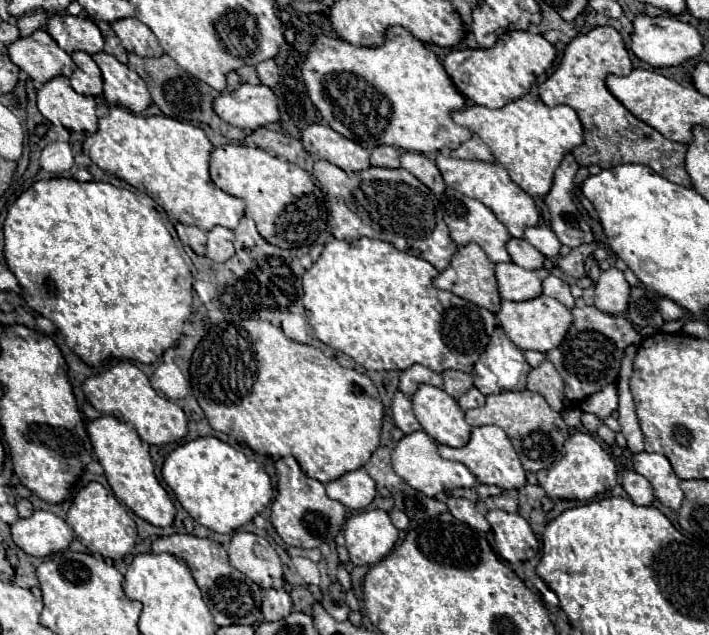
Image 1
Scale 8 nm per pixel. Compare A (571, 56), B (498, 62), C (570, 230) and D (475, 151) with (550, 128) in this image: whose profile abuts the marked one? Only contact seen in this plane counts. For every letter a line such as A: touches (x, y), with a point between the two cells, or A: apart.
A: touches (574, 111)
B: touches (497, 108)
C: touches (554, 173)
D: touches (486, 145)

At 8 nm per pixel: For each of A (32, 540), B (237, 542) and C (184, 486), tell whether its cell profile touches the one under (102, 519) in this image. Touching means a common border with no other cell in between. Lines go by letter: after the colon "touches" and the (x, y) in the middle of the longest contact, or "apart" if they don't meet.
A: touches (70, 527)
B: apart
C: apart

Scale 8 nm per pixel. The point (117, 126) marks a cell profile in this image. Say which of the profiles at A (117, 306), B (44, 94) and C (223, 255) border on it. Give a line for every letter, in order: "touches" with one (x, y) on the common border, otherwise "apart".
A: touches (152, 198)
B: touches (97, 126)
C: touches (220, 225)

